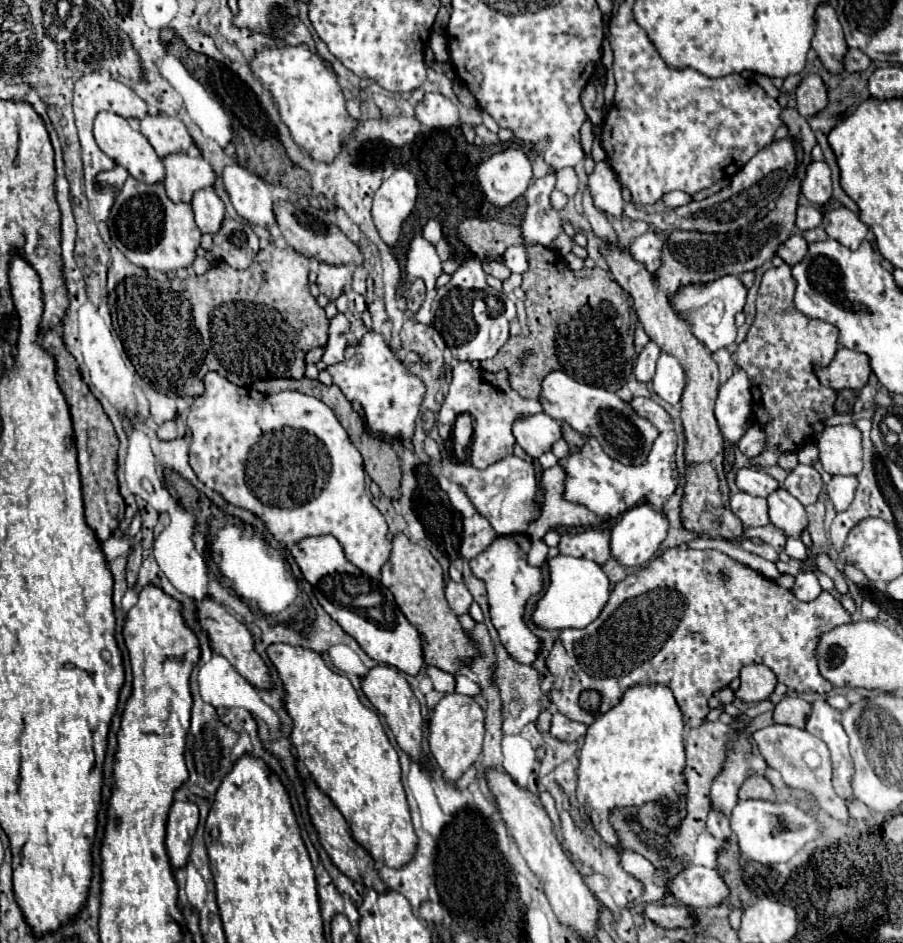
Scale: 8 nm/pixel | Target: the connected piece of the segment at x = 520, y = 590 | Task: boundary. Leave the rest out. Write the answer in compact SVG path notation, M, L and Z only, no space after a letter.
M525 534L499 536L485 552L481 552L477 558L471 560L473 574L487 584L487 598L489 598L489 612L491 612L493 626L497 628L499 638L507 648L507 652L523 664L533 664L541 650L541 638L537 638L531 632L527 620L523 618L529 598L533 594L539 594L545 584L541 568L531 566L527 562L529 550L531 550L531 540Z

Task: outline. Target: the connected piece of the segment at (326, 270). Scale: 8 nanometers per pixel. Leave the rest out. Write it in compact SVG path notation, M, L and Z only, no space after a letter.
M321 264L317 274L317 286L323 296L327 296L329 300L337 300L351 288L351 274L353 270L349 266Z

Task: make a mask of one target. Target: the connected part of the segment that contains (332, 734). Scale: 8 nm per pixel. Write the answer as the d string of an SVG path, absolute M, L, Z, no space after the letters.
M273 644L267 648L267 654L277 668L287 692L287 712L295 724L291 742L297 748L299 760L315 778L319 790L327 794L337 810L345 816L351 826L353 838L373 856L377 868L401 868L401 864L409 864L409 860L413 860L413 852L417 850L417 834L411 824L409 804L401 784L399 756L391 746L377 712L361 704L349 678L333 672L325 664L321 654L289 644Z

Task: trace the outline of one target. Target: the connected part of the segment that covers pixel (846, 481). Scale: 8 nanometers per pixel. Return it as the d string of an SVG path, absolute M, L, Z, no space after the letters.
M833 476L831 478L827 492L837 512L843 512L845 508L849 508L849 504L853 502L855 490L857 490L857 476Z

